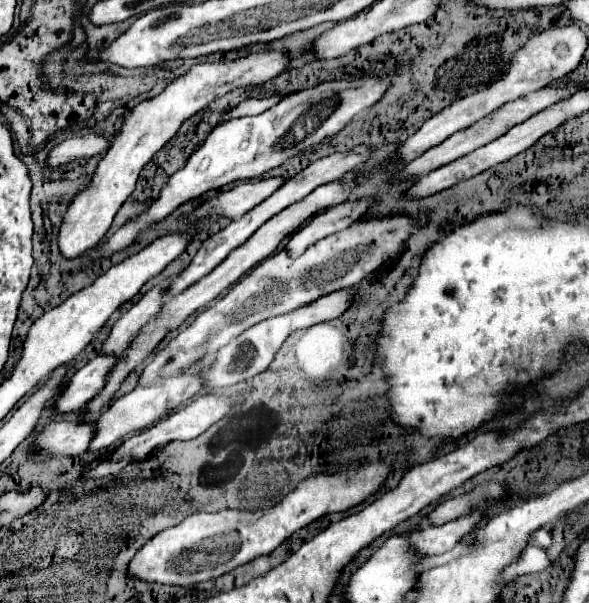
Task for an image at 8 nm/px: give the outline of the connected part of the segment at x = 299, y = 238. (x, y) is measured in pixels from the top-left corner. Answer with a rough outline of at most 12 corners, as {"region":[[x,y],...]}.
{"region":[[372,199],[346,201],[312,217],[284,247],[302,255],[358,221]]}

